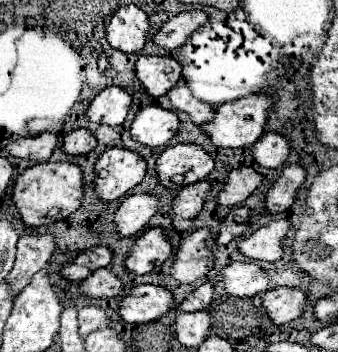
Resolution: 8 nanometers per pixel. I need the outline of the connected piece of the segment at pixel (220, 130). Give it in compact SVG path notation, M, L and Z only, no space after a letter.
M252 95L252 97L232 101L232 103L224 103L216 107L214 119L208 123L202 123L200 129L210 137L214 147L250 147L264 133L266 113L270 105L272 105L272 99L268 95Z

